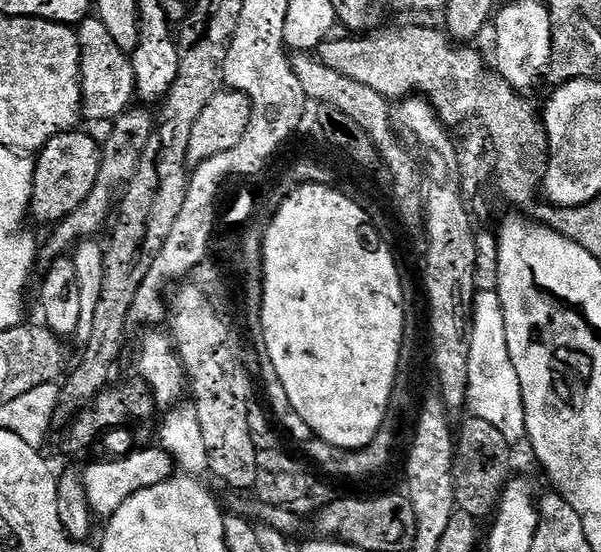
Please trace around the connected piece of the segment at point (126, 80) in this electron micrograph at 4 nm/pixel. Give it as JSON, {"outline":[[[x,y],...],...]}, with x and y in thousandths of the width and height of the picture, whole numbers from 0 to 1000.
{"outline":[[[145,31],[130,47],[128,58],[135,82],[136,199],[140,210],[155,219],[186,221],[220,192],[223,185],[220,179],[225,179],[228,172],[228,141],[225,139],[220,105],[213,94],[203,89],[201,80],[168,34]]]}

